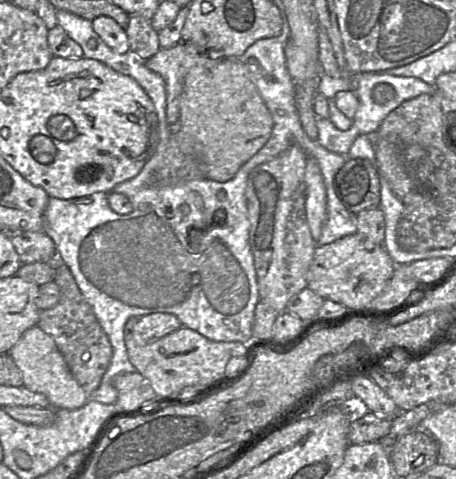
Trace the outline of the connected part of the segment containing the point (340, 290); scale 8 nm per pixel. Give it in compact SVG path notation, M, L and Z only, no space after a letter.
M359 232L324 246L316 246L309 267L307 287L348 309L368 307L380 295L395 271L395 264L383 245L377 245Z

